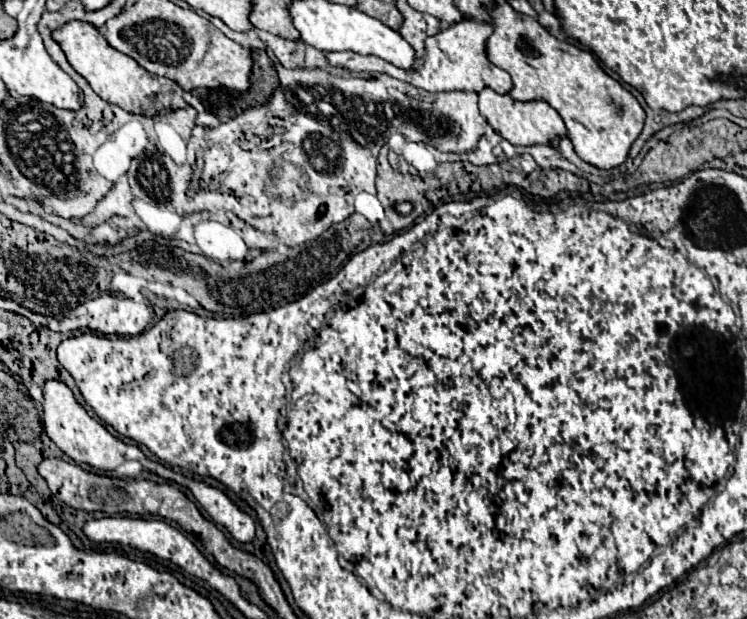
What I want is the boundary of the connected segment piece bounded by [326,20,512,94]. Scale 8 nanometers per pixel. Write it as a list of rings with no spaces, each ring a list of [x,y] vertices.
[[[462,20],[456,24],[450,24],[446,30],[440,30],[434,36],[428,36],[424,40],[426,54],[422,64],[414,64],[410,70],[402,70],[398,66],[392,66],[390,62],[374,56],[360,56],[354,52],[328,52],[326,58],[334,66],[344,66],[352,72],[382,72],[388,76],[394,76],[402,82],[408,82],[412,86],[424,88],[428,92],[442,92],[442,90],[472,90],[480,92],[482,88],[492,88],[500,94],[506,94],[512,88],[510,74],[498,66],[494,66],[486,58],[486,40],[492,34],[492,26],[488,22],[476,22],[476,20]]]

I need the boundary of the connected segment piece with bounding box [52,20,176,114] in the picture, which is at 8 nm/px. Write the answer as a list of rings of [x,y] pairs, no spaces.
[[[70,20],[62,26],[58,26],[52,32],[52,38],[60,44],[60,48],[64,50],[70,66],[88,80],[88,84],[92,86],[92,90],[106,102],[112,102],[132,114],[144,114],[150,104],[152,104],[152,96],[156,92],[166,92],[166,90],[174,90],[176,84],[170,80],[164,80],[164,88],[162,88],[162,80],[154,74],[150,74],[148,70],[142,70],[142,66],[138,66],[136,60],[132,60],[130,56],[114,50],[108,46],[108,42],[104,40],[104,36],[98,32],[98,28],[94,28],[92,24],[80,22],[80,20]]]

